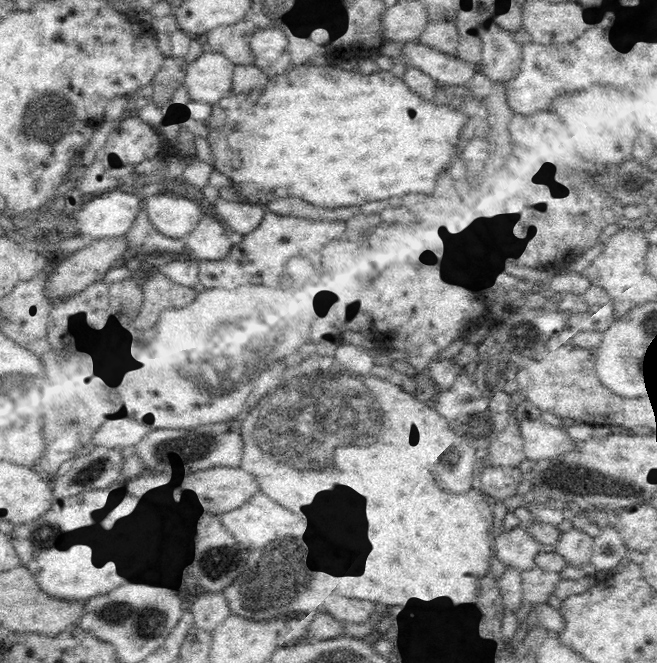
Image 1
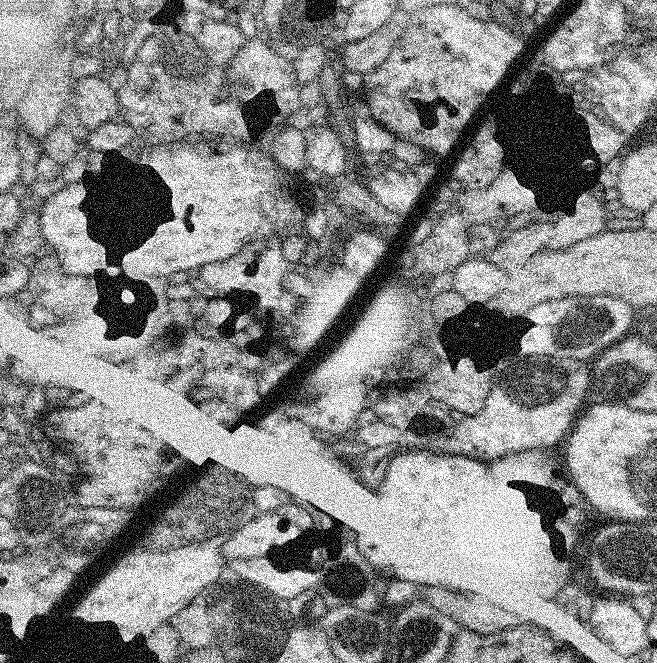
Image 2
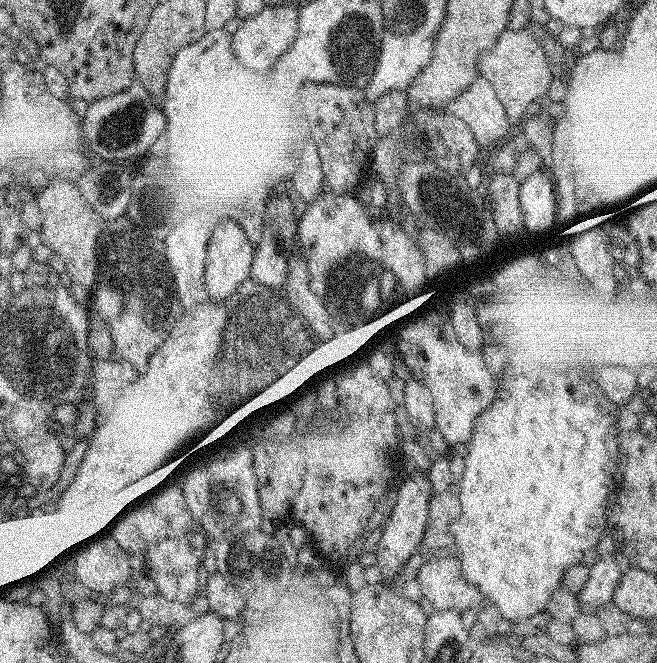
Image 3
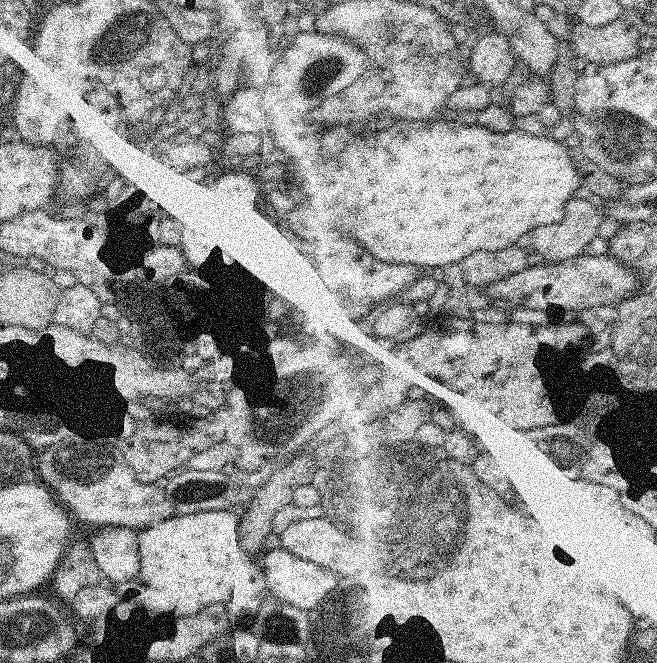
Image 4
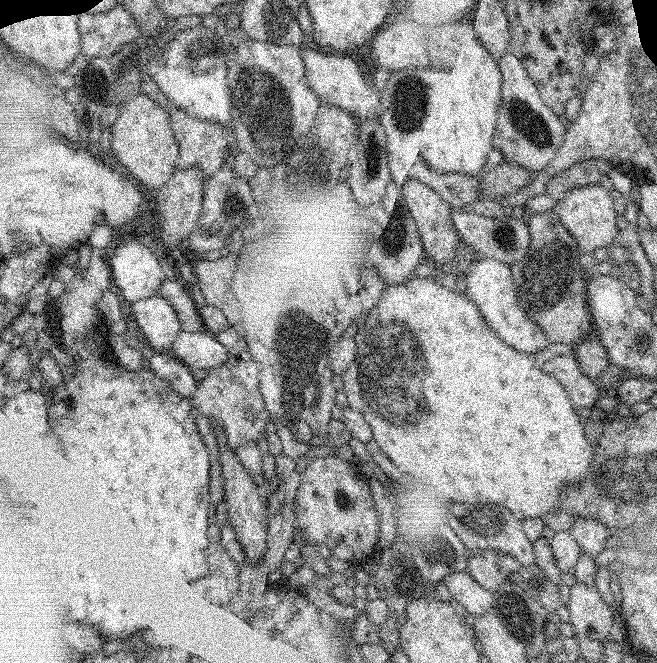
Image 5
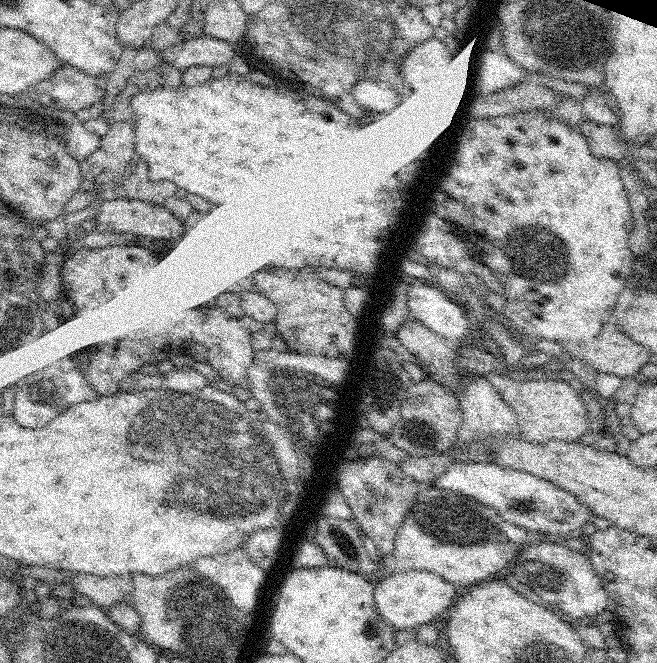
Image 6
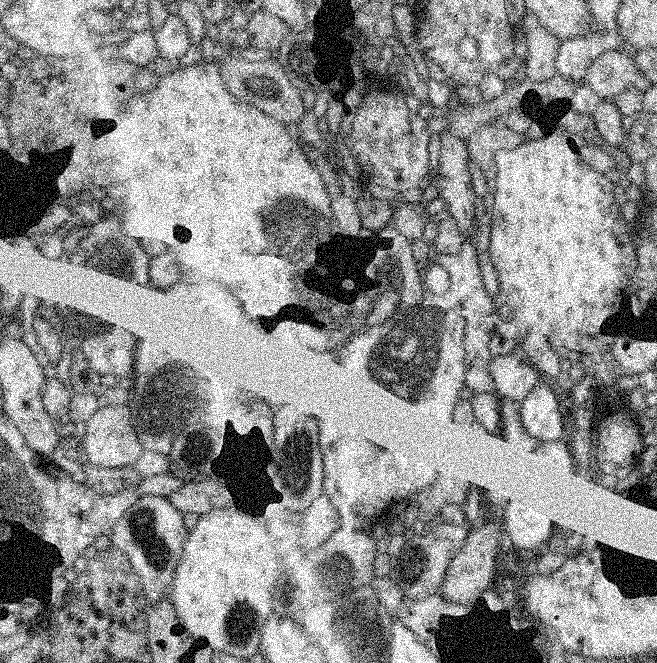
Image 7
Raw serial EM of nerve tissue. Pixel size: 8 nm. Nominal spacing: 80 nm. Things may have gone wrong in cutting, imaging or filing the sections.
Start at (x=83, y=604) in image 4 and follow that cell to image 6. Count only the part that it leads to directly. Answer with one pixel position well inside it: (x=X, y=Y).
(x=419, y=662)

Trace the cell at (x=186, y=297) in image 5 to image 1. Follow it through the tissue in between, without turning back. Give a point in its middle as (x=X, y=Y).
(x=142, y=240)

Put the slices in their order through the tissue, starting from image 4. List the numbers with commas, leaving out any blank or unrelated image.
4, 2, 3, 6, 1, 7, 5

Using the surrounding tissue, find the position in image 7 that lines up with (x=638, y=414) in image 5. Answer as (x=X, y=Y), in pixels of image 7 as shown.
(x=84, y=190)

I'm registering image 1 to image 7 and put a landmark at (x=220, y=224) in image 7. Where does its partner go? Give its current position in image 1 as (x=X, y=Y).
(x=358, y=483)

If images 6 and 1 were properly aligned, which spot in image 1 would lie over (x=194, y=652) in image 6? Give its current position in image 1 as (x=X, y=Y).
(x=278, y=605)

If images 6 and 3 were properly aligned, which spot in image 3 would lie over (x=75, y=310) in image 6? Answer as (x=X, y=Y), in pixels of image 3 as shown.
(x=302, y=514)

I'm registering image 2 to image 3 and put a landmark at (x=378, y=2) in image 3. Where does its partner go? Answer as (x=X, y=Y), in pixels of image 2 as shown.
(x=587, y=355)

